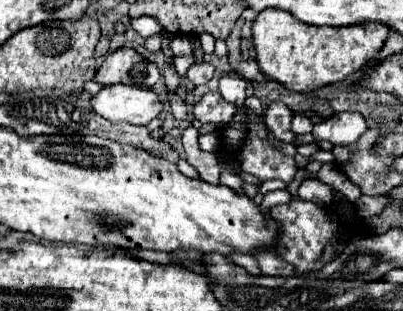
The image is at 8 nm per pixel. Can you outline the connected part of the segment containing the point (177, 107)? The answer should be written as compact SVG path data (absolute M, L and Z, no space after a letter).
M167 94L169 96L169 100L171 100L171 112L173 112L173 116L177 118L177 120L185 120L187 118L187 106L185 106L185 102L181 102L181 98L179 96L173 96L173 94Z

